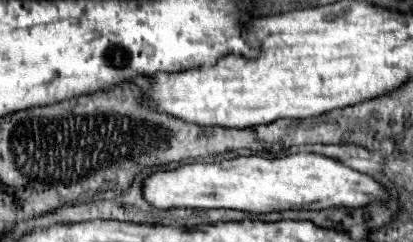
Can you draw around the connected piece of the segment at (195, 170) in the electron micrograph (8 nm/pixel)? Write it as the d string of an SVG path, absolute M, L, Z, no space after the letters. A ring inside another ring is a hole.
M293 154L293 156L281 156L281 158L265 158L265 156L239 156L223 162L213 164L185 164L175 170L163 170L155 172L145 178L143 182L143 198L159 210L169 208L235 208L235 210L247 210L247 212L281 212L291 208L303 208L303 210L321 210L331 206L367 206L375 200L385 200L387 192L379 182L375 182L371 176L361 174L353 168L343 166L341 162L321 156L321 154Z

